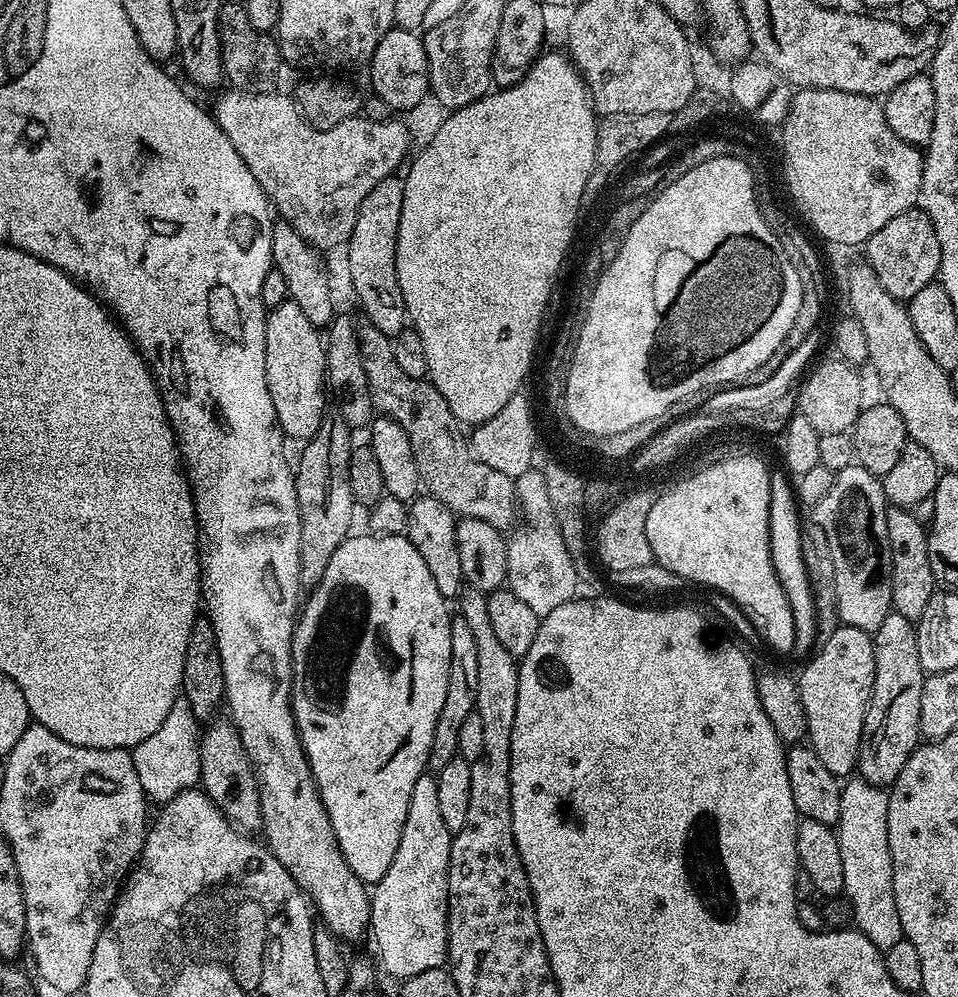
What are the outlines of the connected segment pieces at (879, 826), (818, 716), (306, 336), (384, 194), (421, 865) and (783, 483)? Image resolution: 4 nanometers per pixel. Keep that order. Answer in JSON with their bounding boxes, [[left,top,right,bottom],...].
[[834,778,904,950],[798,626,874,778],[264,299,326,442],[348,175,409,338],[370,774,454,981],[770,475,817,657]]

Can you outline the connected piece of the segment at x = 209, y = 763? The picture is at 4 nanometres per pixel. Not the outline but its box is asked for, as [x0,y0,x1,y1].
[200,721,263,832]

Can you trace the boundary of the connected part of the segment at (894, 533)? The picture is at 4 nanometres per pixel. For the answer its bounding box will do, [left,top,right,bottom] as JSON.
[886,507,938,622]

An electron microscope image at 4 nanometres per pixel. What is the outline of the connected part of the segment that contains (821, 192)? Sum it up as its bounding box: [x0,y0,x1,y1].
[783,88,925,246]

